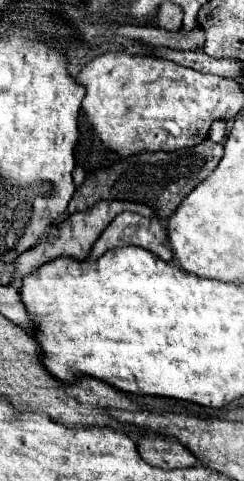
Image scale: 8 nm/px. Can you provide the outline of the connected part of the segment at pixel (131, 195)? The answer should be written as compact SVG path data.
M205 139L197 147L189 147L175 153L155 151L121 159L111 169L97 171L95 175L85 177L85 183L75 191L73 199L69 201L67 211L69 213L87 211L103 199L121 199L121 201L145 203L157 209L157 213L161 213L161 219L167 219L177 209L177 205L189 195L189 191L193 191L195 185L199 185L215 171L221 157L223 157L223 145Z

